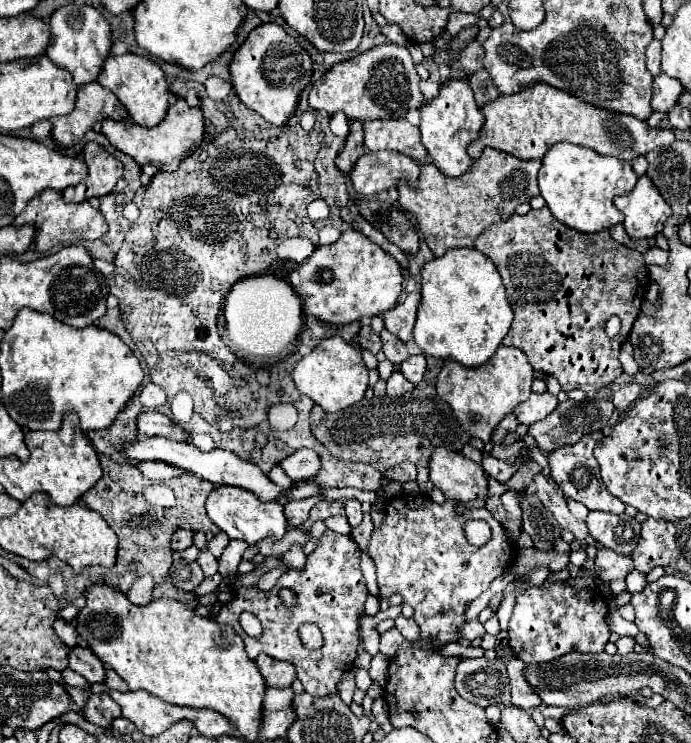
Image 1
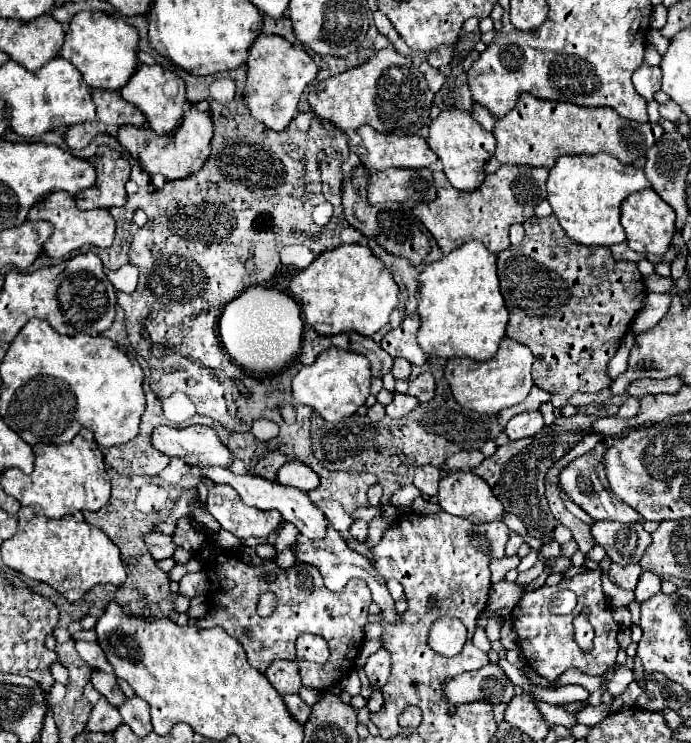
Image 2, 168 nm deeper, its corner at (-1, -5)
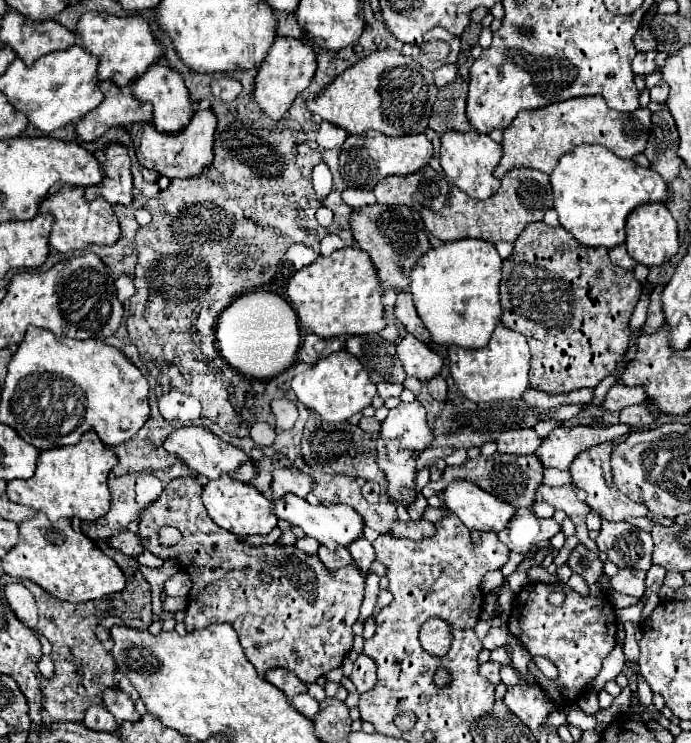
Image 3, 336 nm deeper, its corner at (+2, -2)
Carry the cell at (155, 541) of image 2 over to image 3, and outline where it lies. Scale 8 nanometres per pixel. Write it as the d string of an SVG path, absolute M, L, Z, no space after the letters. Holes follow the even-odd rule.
M120 531L112 537L106 539L108 545L116 551L122 551L124 555L130 555L130 557L136 557L138 553L142 553L142 539L136 535L136 533L130 533L130 531Z

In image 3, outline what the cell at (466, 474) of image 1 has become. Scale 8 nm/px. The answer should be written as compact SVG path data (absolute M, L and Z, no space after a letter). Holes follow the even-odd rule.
M452 481L444 495L446 507L460 517L470 531L502 531L514 515L514 507L498 497L478 491L470 481Z

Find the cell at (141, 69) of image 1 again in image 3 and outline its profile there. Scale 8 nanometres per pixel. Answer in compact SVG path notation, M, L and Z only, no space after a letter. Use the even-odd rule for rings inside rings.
M152 65L148 67L148 71L144 75L140 75L132 85L132 95L140 101L152 103L154 105L154 127L162 133L178 133L182 131L182 127L186 127L186 123L190 123L194 109L192 109L192 101L190 101L190 93L184 85L184 79L178 71L170 69L170 67L162 67L162 65Z

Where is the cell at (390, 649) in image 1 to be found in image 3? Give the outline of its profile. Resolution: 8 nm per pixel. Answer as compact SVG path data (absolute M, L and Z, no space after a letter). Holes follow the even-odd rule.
M360 655L354 663L350 679L356 685L358 693L370 691L376 685L376 665L374 665L374 661L368 659L366 655Z

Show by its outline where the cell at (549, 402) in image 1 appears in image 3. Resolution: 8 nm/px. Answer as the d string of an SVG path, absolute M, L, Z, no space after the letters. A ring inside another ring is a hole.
M512 429L500 433L496 439L498 453L510 453L510 455L530 455L540 447L542 439L534 433L534 429Z

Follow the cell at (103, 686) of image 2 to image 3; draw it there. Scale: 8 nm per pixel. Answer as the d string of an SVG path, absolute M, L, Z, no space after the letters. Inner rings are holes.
M106 689L104 691L104 705L116 717L118 725L124 721L136 723L142 719L142 715L134 709L134 701L126 693L122 693L120 689Z

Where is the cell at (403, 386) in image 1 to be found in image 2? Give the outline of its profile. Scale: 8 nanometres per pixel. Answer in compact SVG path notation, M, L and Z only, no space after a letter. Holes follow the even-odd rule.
M393 394L393 402L387 406L387 414L391 418L401 418L403 414L407 414L409 410L413 410L417 406L417 398L411 394Z

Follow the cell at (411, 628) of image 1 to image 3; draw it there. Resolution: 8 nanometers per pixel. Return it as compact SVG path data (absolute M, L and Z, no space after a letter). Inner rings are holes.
M320 547L318 549L318 557L322 559L322 563L328 567L328 569L340 569L344 565L354 565L350 553L346 547L338 547L336 551L330 551L326 547Z

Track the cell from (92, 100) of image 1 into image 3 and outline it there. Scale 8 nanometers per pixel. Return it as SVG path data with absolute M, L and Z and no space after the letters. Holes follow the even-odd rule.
M102 81L102 93L104 101L100 107L90 111L90 115L84 115L76 125L76 133L82 141L96 141L112 127L152 121L150 103L134 99L134 95L124 95L116 83Z

